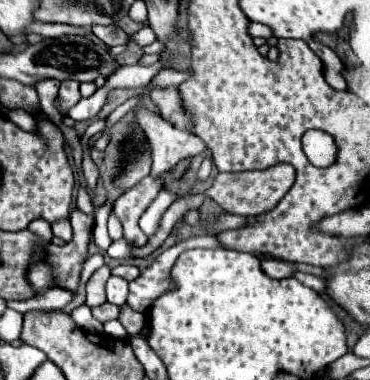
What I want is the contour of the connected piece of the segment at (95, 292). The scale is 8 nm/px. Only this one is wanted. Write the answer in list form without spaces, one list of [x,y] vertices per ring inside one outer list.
[[[107,265],[99,267],[87,281],[85,289],[87,289],[87,305],[89,307],[95,307],[95,305],[101,305],[105,303],[105,283],[107,279],[111,277],[111,269]]]

